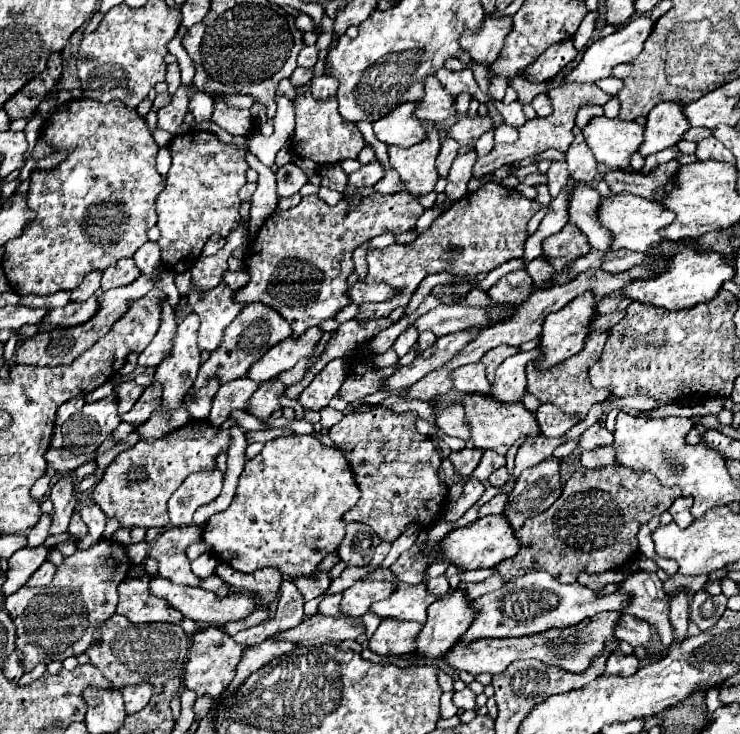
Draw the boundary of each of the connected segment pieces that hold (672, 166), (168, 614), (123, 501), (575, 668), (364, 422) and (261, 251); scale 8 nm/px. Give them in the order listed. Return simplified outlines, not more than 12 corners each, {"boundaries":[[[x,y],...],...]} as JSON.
{"boundaries":[[[678,160],[650,174],[616,170],[604,178],[612,192],[654,200],[678,170]],[[150,576],[118,586],[118,614],[130,622],[184,620],[166,600],[150,596]],[[196,420],[120,452],[92,498],[122,528],[166,526],[228,430]],[[618,612],[522,638],[456,644],[446,660],[500,674],[534,658],[582,674],[612,642]],[[416,412],[346,414],[328,432],[362,492],[344,522],[394,542],[448,500]],[[406,190],[356,206],[308,196],[246,248],[234,302],[294,336],[352,304],[352,252],[414,230]]]}

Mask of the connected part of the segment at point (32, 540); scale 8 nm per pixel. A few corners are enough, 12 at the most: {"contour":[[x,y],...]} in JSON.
{"contour":[[42,514],[38,524],[28,532],[28,546],[42,546],[50,516]]}

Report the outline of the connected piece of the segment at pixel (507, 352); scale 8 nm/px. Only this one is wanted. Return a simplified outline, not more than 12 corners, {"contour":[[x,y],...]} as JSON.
{"contour":[[496,346],[482,356],[486,376],[494,380],[496,366],[514,354],[512,346]]}

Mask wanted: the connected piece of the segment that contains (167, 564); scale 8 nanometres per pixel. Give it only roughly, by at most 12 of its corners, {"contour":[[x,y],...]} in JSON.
{"contour":[[200,526],[168,528],[148,558],[174,584],[200,586],[186,546],[200,540]]}

